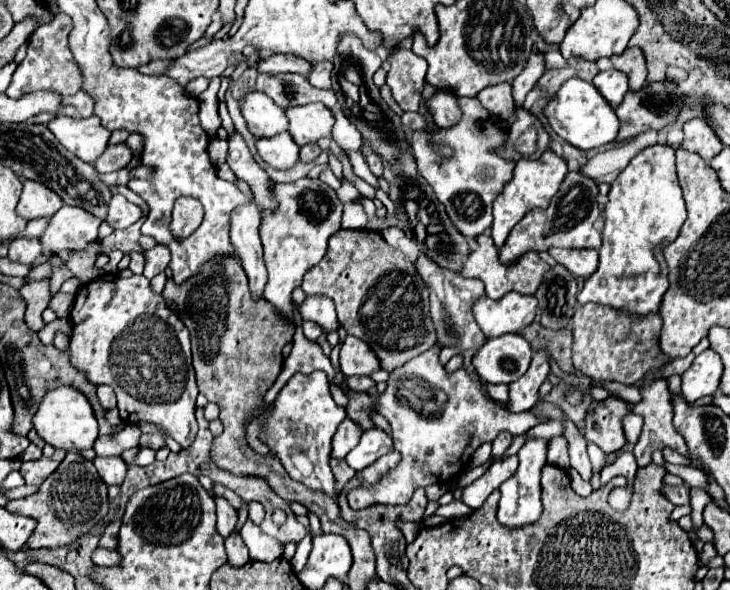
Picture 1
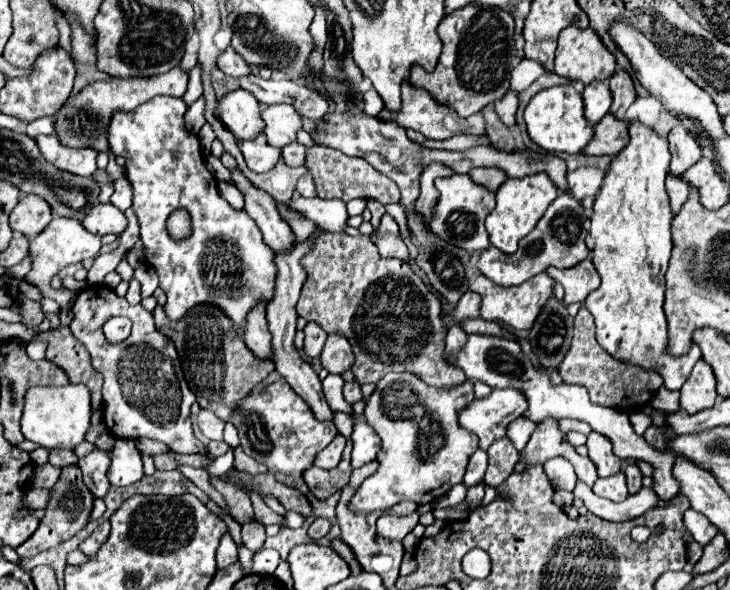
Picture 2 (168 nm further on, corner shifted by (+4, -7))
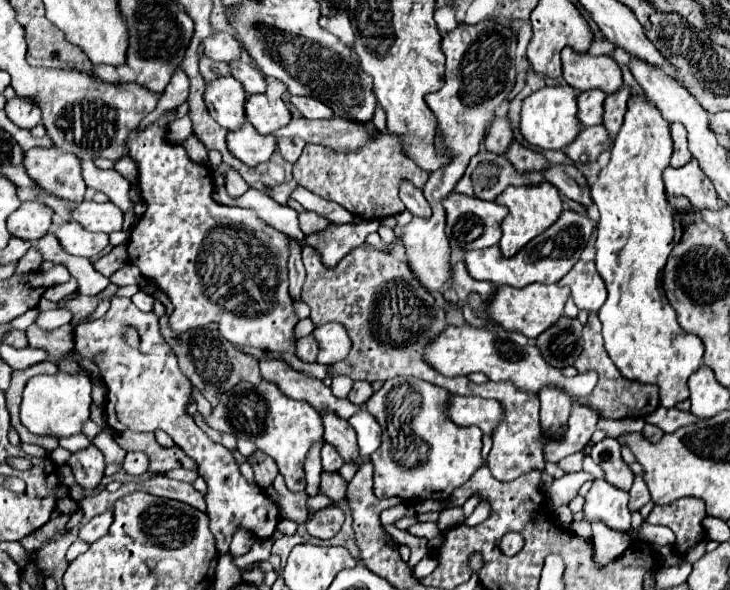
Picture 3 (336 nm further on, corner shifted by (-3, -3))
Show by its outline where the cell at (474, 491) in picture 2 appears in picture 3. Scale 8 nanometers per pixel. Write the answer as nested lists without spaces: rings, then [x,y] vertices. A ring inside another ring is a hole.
[[[445,508],[441,514],[439,514],[439,520],[437,520],[437,528],[441,532],[447,532],[451,530],[455,524],[463,522],[465,516],[463,516],[463,510],[461,508]]]

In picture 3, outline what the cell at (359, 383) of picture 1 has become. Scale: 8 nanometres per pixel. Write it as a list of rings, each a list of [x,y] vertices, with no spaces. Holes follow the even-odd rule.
[[[355,382],[349,396],[347,396],[347,400],[357,404],[357,406],[363,406],[369,400],[371,394],[373,394],[373,388],[371,388],[369,382]]]

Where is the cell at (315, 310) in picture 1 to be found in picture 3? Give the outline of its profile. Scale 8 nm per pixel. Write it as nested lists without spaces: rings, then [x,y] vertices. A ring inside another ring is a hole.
[[[311,334],[297,340],[297,358],[303,360],[303,362],[315,362],[315,358],[317,358],[317,342],[315,342],[315,338]]]

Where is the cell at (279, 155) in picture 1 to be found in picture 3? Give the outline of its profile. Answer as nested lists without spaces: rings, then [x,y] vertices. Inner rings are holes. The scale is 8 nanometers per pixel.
[[[249,122],[229,132],[225,140],[227,140],[229,152],[233,152],[233,156],[245,162],[247,166],[257,166],[269,160],[271,154],[275,152],[275,138],[261,136]]]

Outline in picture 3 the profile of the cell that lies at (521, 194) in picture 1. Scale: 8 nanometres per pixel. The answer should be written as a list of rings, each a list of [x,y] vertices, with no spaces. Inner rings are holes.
[[[543,182],[539,186],[519,186],[519,188],[509,186],[501,196],[497,196],[495,202],[509,208],[509,214],[507,214],[507,218],[501,224],[503,238],[499,242],[501,254],[505,258],[515,256],[529,240],[533,240],[535,236],[539,236],[541,232],[545,232],[551,224],[555,224],[557,218],[563,212],[559,190],[553,184],[549,184],[549,182]]]

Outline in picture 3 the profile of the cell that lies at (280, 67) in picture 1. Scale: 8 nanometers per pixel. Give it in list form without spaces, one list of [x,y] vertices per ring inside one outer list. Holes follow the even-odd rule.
[[[215,32],[213,36],[209,36],[201,42],[201,48],[203,48],[205,56],[209,56],[217,62],[229,62],[229,60],[235,60],[237,56],[241,56],[239,44],[229,32]]]

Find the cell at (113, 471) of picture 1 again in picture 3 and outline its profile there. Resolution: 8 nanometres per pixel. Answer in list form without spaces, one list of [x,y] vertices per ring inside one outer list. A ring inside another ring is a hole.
[[[93,444],[81,452],[71,454],[67,464],[71,466],[77,484],[81,484],[83,488],[95,488],[103,480],[105,460],[101,450],[95,448]]]

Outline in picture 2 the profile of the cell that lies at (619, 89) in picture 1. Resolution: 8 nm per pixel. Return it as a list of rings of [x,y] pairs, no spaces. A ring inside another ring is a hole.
[[[596,80],[594,84],[586,86],[582,92],[584,98],[584,114],[590,124],[598,124],[602,116],[610,110],[610,88],[606,88],[606,82]]]

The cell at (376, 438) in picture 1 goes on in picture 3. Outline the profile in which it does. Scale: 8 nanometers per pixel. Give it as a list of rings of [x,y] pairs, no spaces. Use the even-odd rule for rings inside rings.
[[[365,406],[359,408],[359,412],[355,416],[349,418],[349,424],[355,428],[357,432],[357,442],[359,442],[359,450],[363,458],[369,458],[381,444],[381,426],[377,424],[377,420],[365,410]]]

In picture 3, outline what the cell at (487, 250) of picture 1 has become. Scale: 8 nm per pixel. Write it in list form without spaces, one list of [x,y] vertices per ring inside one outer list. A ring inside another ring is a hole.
[[[529,284],[521,290],[499,286],[491,302],[485,302],[478,294],[471,293],[469,304],[478,316],[495,320],[503,330],[521,332],[527,338],[537,338],[541,332],[545,332],[545,328],[551,328],[563,316],[563,306],[569,294],[571,294],[569,288],[559,284]]]

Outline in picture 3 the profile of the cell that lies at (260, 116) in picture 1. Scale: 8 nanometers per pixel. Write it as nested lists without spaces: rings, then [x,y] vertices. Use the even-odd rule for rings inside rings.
[[[221,76],[211,80],[205,86],[203,100],[213,120],[223,128],[237,130],[241,124],[247,122],[243,110],[245,90],[233,76]]]

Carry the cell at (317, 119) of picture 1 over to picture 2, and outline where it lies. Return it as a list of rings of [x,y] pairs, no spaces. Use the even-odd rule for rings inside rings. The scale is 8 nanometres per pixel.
[[[290,104],[266,106],[262,108],[262,118],[266,122],[264,134],[268,136],[268,144],[274,148],[296,142],[296,134],[302,130],[302,116]]]

